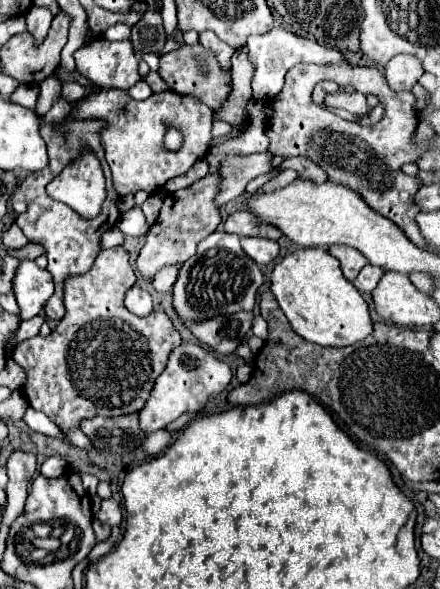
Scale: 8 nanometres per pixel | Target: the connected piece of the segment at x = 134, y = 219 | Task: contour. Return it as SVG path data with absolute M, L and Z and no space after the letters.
M139 207L127 211L121 215L121 223L119 229L129 235L129 237L145 237L149 233L149 225L145 221L145 215L141 213Z

